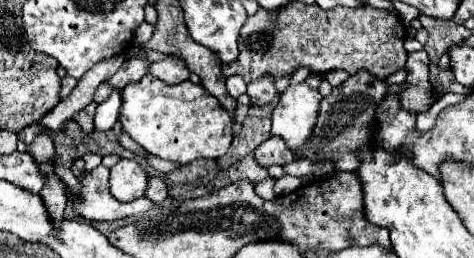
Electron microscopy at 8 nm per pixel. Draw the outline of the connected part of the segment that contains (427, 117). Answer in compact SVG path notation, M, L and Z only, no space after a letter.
M435 102L427 112L421 112L421 114L417 116L417 128L419 128L421 132L429 130L429 128L435 124L435 118L437 118L437 114L439 114L443 108L445 108L445 106L443 106L441 102Z

